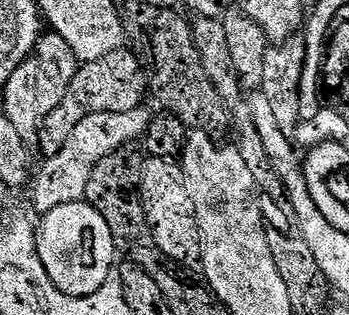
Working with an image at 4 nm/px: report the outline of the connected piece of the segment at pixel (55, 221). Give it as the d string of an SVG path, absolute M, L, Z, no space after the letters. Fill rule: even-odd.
M88 201L65 203L44 214L37 222L37 257L43 263L51 283L72 297L92 295L105 277L112 247L107 219Z

